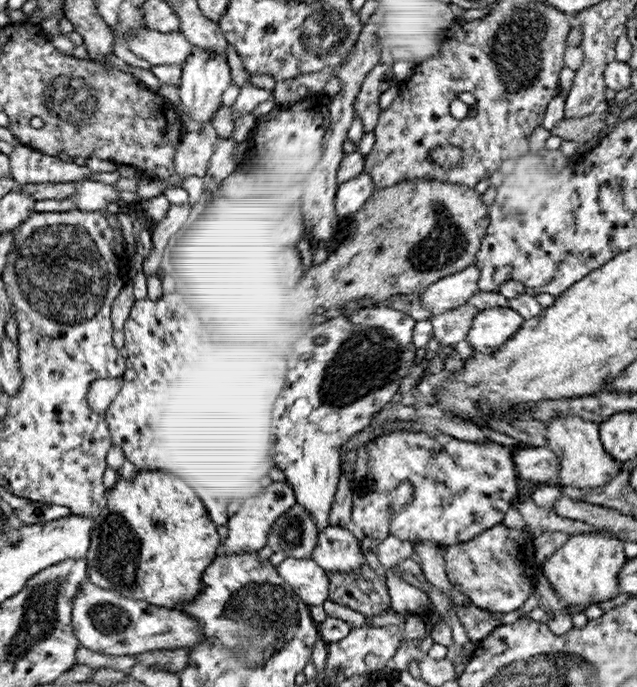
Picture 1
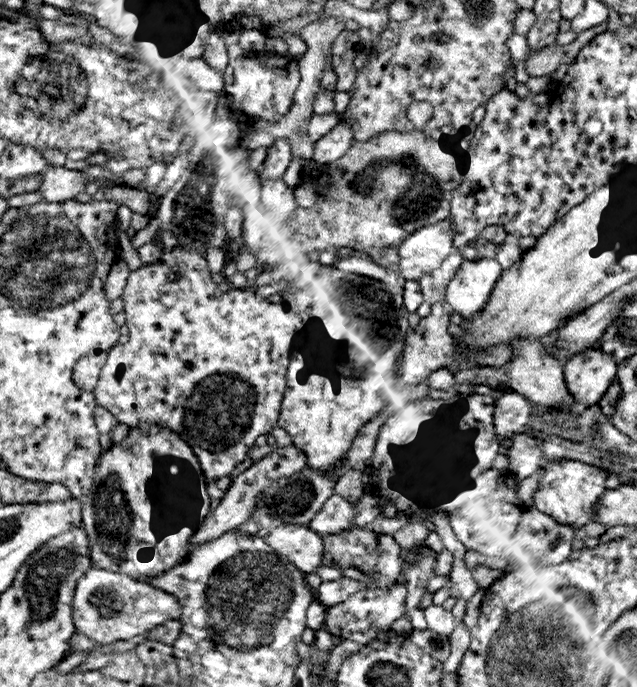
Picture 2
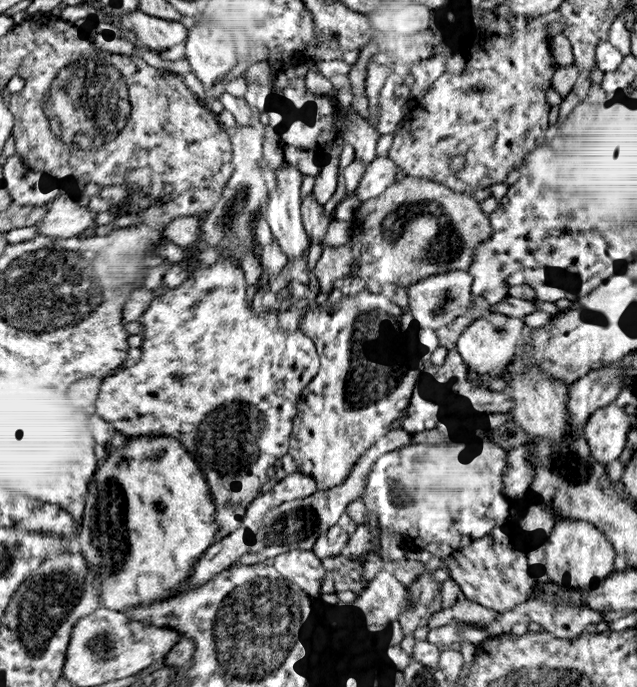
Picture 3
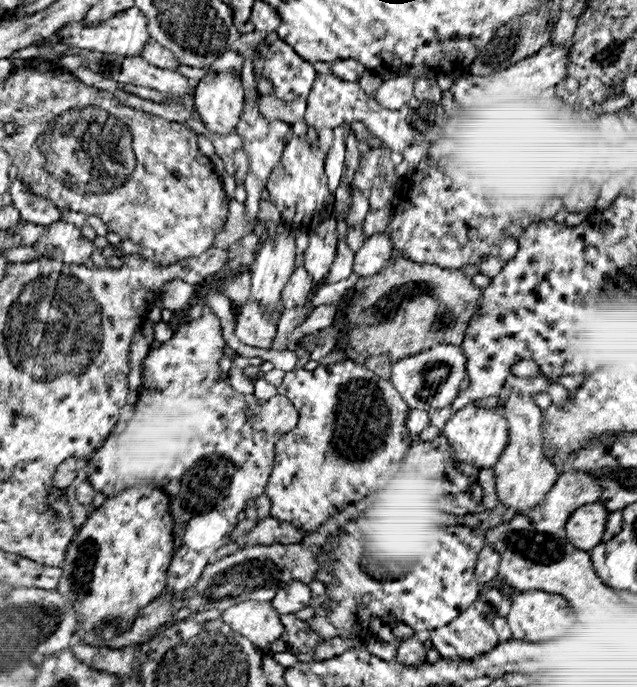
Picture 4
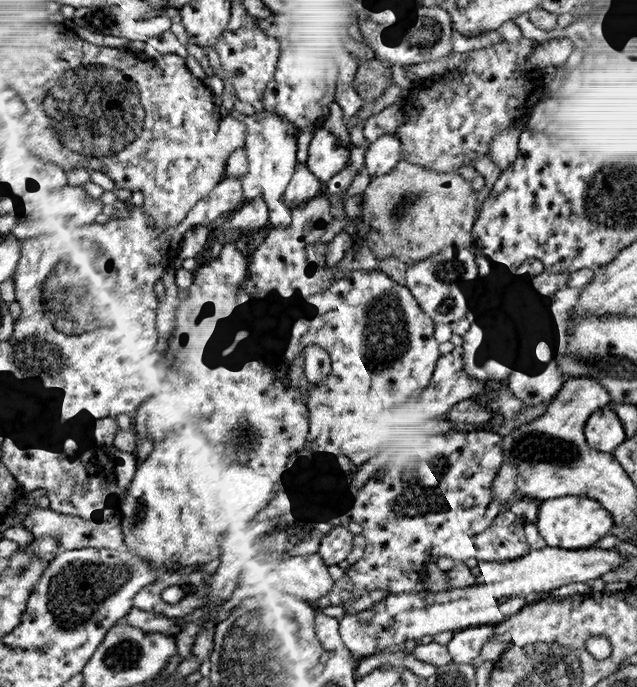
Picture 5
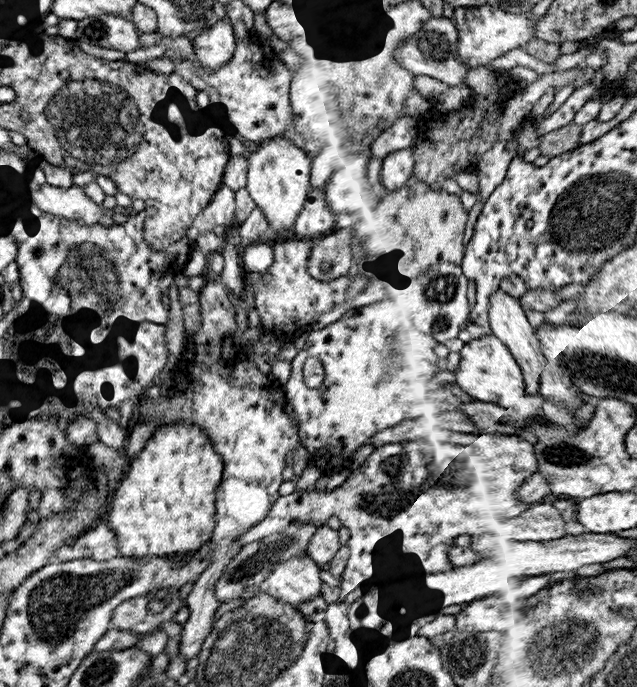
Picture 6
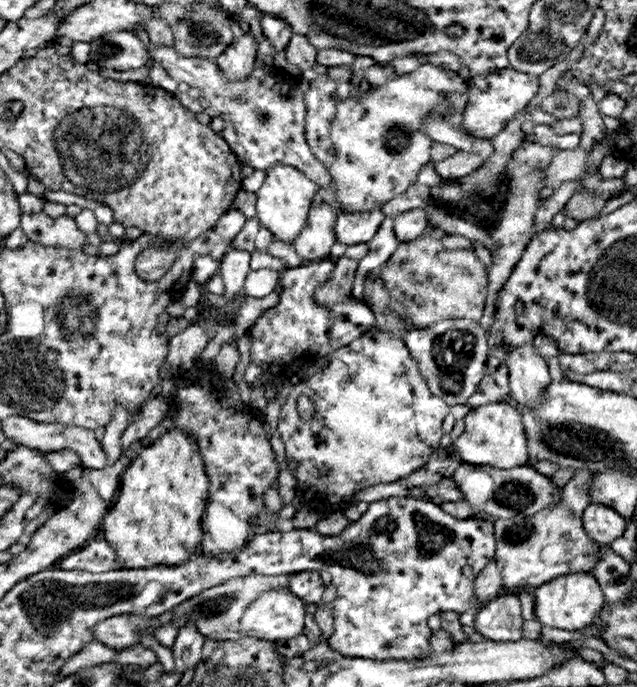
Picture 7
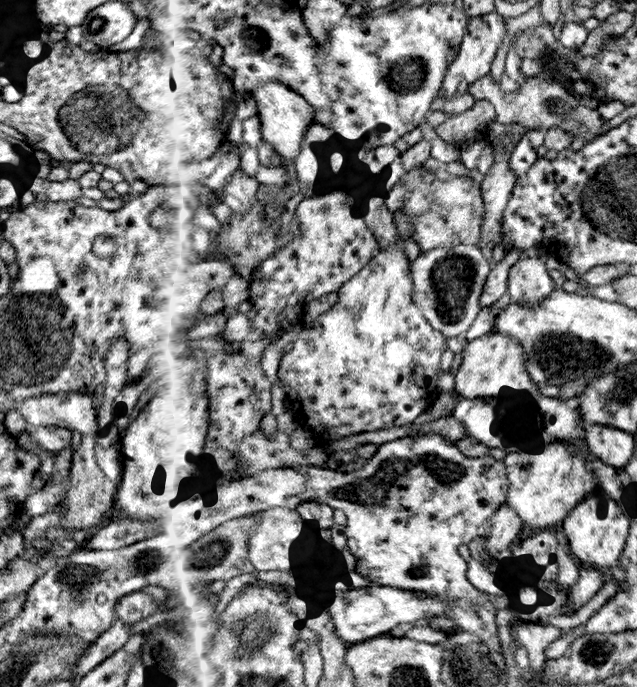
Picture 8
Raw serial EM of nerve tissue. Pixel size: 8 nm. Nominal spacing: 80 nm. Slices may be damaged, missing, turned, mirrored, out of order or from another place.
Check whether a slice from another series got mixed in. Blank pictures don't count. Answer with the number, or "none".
none

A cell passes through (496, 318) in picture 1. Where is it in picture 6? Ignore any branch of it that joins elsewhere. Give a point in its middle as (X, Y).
(491, 375)

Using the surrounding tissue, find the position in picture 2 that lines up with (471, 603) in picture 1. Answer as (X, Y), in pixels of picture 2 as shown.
(474, 555)

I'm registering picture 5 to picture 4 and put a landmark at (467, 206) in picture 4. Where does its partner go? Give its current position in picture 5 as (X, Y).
(465, 114)

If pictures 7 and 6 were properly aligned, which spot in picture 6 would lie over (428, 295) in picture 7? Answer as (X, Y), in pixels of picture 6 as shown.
(420, 240)

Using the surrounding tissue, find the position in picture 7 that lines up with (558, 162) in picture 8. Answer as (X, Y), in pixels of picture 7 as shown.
(575, 235)

